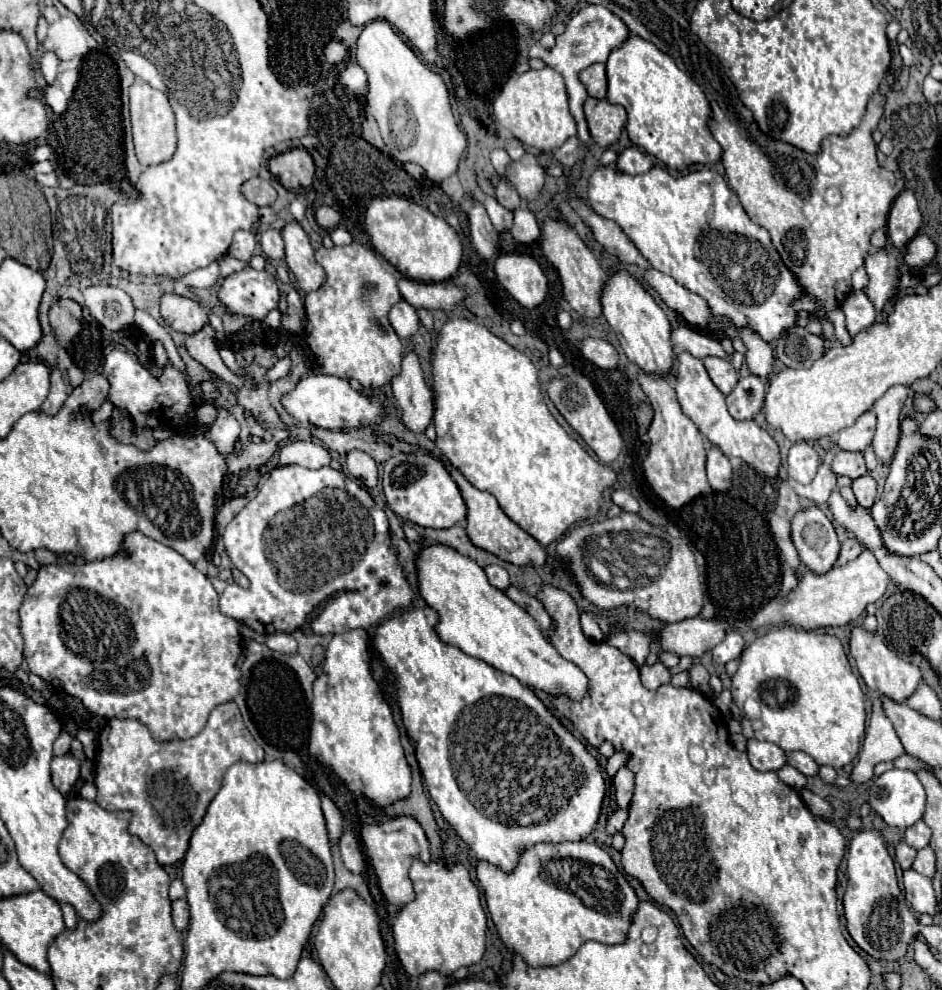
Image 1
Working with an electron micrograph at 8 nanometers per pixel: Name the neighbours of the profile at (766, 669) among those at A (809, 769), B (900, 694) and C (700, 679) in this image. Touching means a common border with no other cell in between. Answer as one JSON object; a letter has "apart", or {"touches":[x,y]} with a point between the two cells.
{"A":{"touches":[807,754]},"B":{"touches":[853,665]},"C":"apart"}

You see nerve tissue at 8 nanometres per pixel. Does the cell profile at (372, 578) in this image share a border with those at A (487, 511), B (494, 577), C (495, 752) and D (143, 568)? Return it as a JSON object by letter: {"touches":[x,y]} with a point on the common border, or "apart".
{"A":"apart","B":"apart","C":{"touches":[386,618]},"D":{"touches":[224,613]}}

